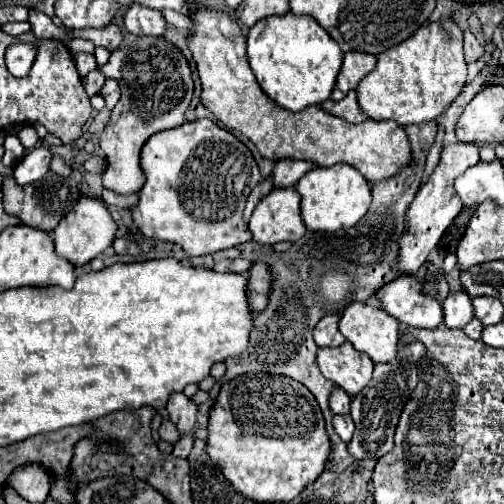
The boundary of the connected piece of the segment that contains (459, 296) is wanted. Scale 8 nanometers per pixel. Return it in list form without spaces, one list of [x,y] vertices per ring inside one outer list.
[[[452,292],[444,302],[444,322],[448,328],[464,328],[474,318],[474,308],[466,292]]]

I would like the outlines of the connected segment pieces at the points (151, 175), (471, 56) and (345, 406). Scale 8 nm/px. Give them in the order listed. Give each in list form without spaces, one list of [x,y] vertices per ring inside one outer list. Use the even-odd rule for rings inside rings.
[[[208,118],[184,122],[178,128],[170,128],[152,134],[140,152],[140,168],[146,176],[144,188],[138,192],[138,204],[130,210],[134,224],[154,240],[174,242],[182,246],[186,256],[204,256],[218,250],[226,250],[248,242],[252,236],[246,222],[242,220],[242,210],[252,188],[260,182],[260,172],[252,152],[228,130],[216,126]]]
[[[470,30],[464,32],[464,56],[466,56],[468,64],[472,64],[484,56],[484,46],[476,40],[476,36]]]
[[[336,388],[330,396],[330,408],[334,414],[348,414],[350,412],[350,396]]]

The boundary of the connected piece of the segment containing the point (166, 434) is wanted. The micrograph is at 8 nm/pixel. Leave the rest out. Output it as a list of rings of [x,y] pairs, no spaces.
[[[164,420],[164,422],[162,422],[158,434],[160,434],[162,440],[168,440],[168,442],[178,442],[178,436],[180,436],[178,430],[174,428],[174,424],[172,424],[170,420]]]

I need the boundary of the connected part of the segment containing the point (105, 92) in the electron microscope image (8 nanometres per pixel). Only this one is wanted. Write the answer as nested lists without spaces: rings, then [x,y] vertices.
[[[112,78],[106,80],[106,84],[100,90],[100,96],[106,100],[106,108],[112,110],[116,106],[116,102],[120,100],[120,86],[118,86],[118,82],[112,80]]]

